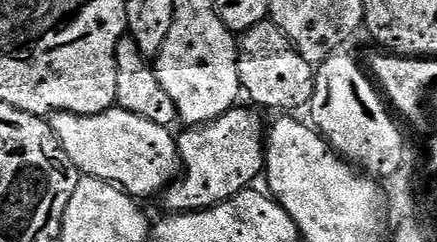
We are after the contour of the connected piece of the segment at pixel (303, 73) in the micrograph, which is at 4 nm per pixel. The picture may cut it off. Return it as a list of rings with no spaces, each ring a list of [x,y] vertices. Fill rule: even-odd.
[[[269,19],[261,21],[241,34],[237,38],[237,43],[238,74],[242,84],[242,93],[245,96],[250,96],[255,101],[251,102],[259,110],[282,109],[278,111],[294,111],[290,109],[305,110],[309,106],[314,90],[315,66],[310,65],[308,59],[304,59],[304,55],[300,55],[300,51],[296,51],[296,47],[290,42],[288,35],[284,35],[284,31],[280,31],[280,27],[276,27],[273,21]]]

